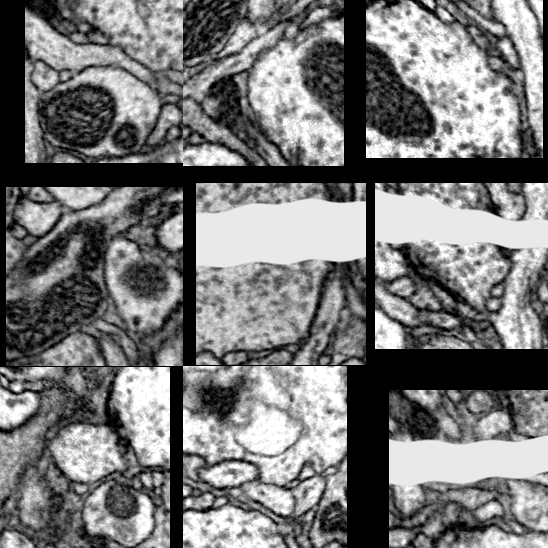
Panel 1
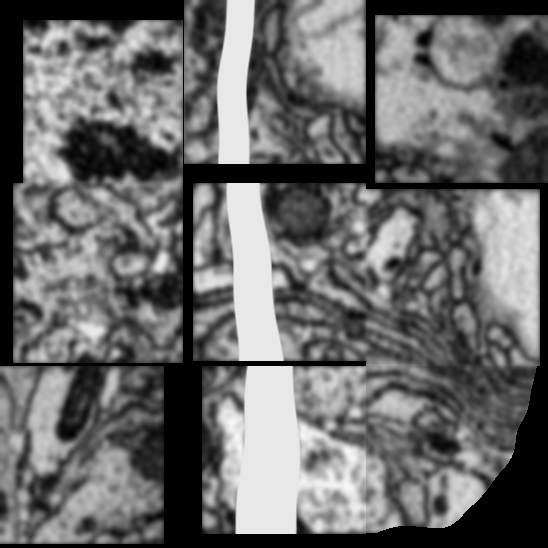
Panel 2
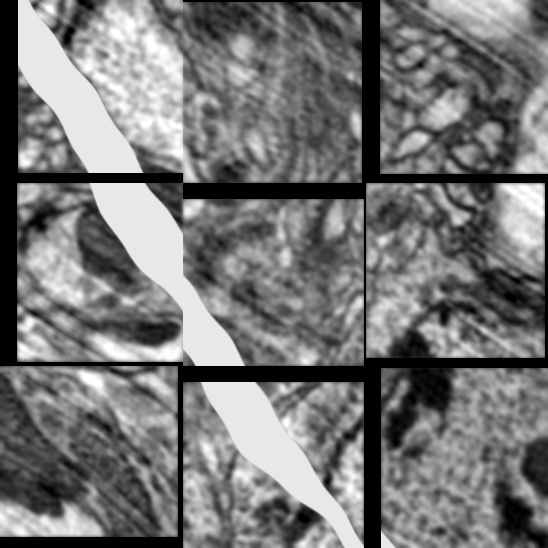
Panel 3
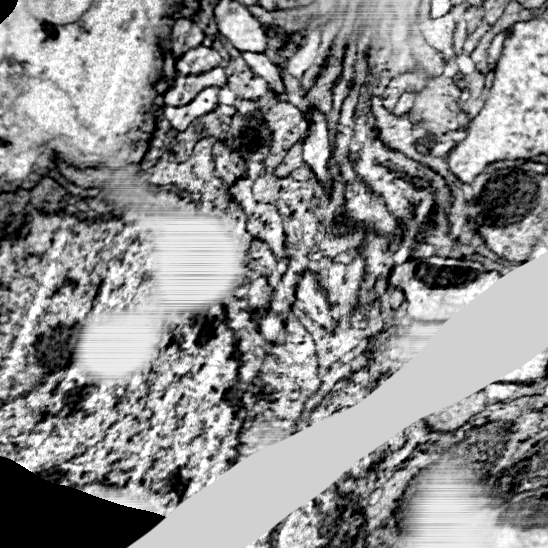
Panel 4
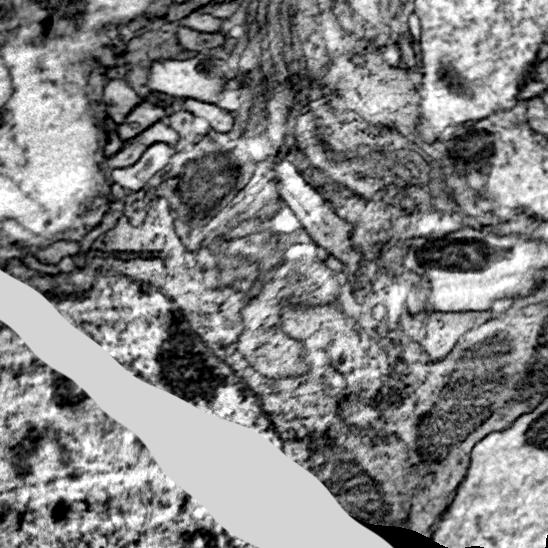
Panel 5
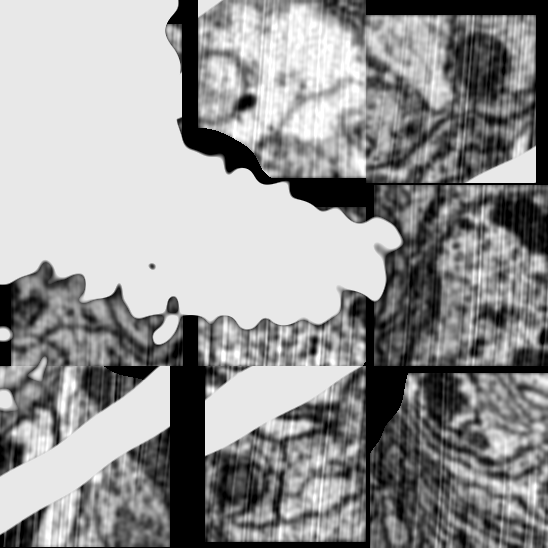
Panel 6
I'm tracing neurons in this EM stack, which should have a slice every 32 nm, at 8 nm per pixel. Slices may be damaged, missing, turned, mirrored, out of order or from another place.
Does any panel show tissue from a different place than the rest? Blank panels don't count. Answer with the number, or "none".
1

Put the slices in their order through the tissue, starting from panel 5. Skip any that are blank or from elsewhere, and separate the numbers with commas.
5, 2, 6, 4, 3

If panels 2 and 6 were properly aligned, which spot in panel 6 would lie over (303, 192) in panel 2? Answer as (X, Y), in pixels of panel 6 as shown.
(230, 500)

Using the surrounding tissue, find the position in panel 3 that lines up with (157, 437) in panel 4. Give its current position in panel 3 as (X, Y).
(407, 547)

